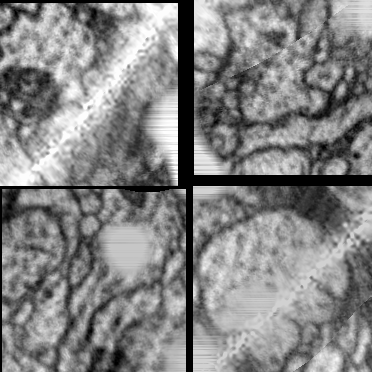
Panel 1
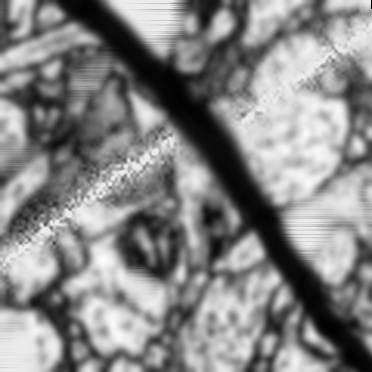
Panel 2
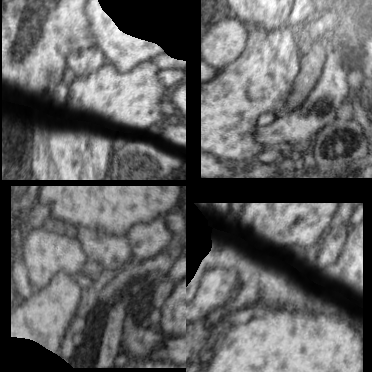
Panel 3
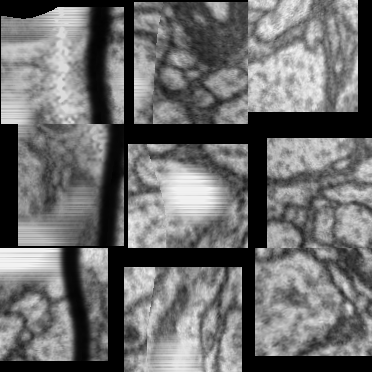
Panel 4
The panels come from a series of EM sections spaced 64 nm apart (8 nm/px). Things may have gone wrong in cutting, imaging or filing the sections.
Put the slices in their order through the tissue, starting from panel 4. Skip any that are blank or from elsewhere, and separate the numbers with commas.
4, 3, 1, 2

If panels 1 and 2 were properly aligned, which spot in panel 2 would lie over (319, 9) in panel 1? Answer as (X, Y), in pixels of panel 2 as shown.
(96, 129)

